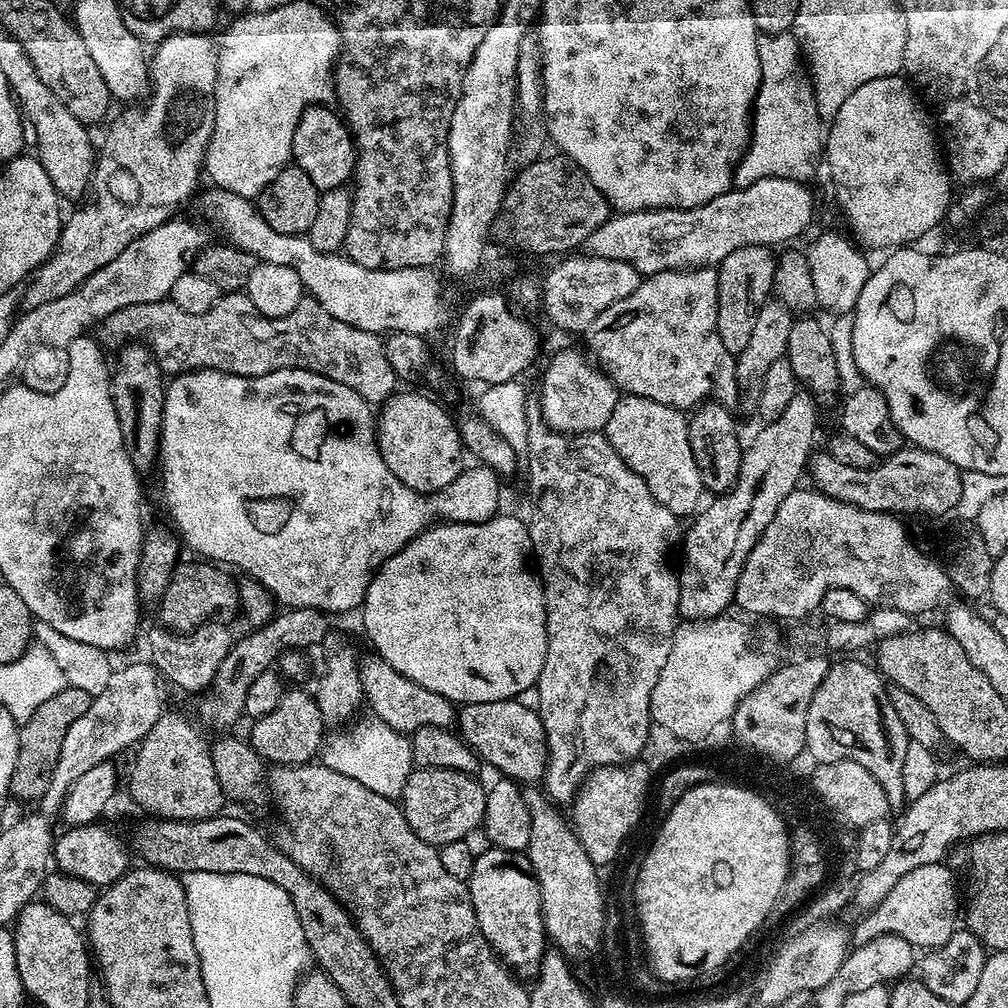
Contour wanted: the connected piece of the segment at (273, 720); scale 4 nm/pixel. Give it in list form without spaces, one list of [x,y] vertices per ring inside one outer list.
[[[300,686],[285,691],[282,702],[270,710],[270,714],[259,717],[252,728],[250,743],[254,751],[269,765],[307,764],[317,759],[322,745],[325,743],[324,715],[316,705],[316,697],[311,691],[303,692]]]

